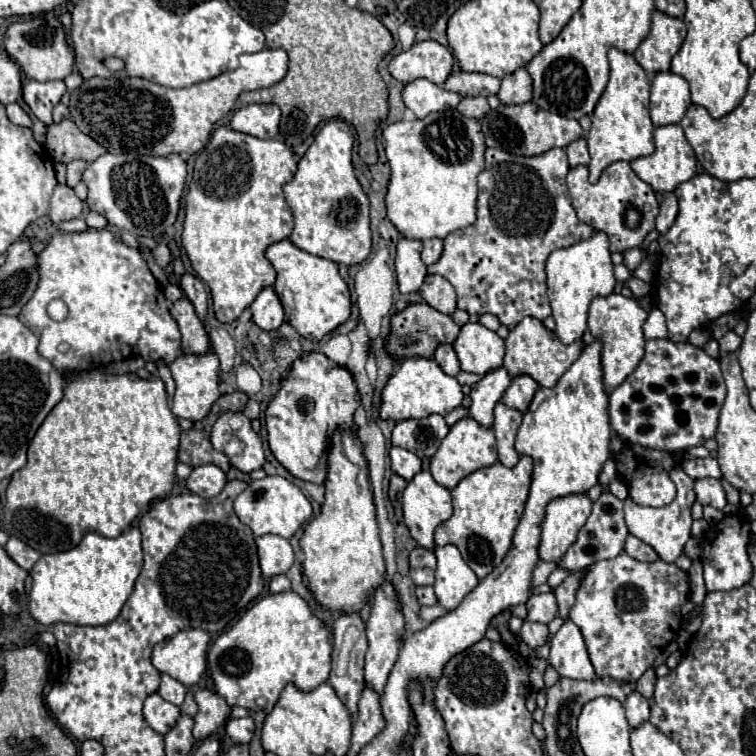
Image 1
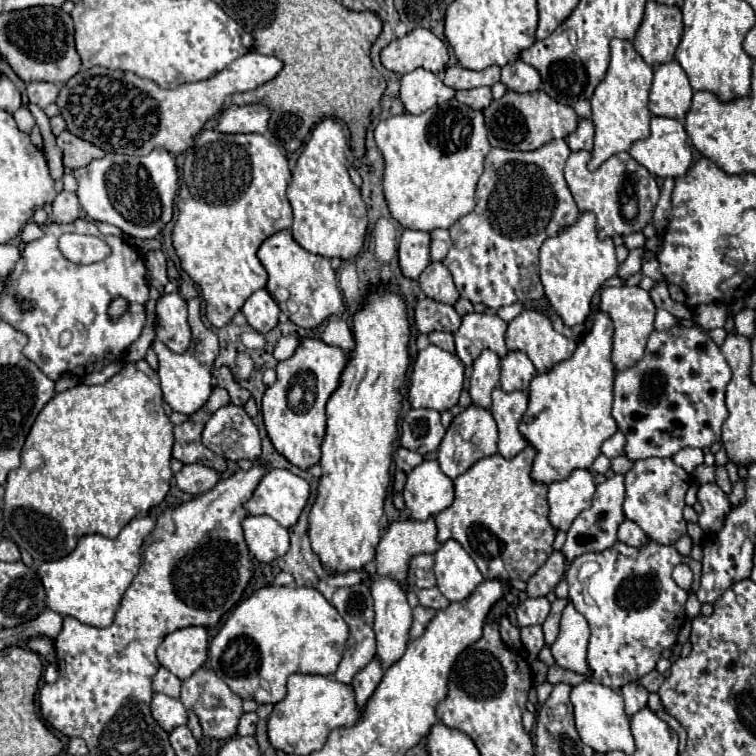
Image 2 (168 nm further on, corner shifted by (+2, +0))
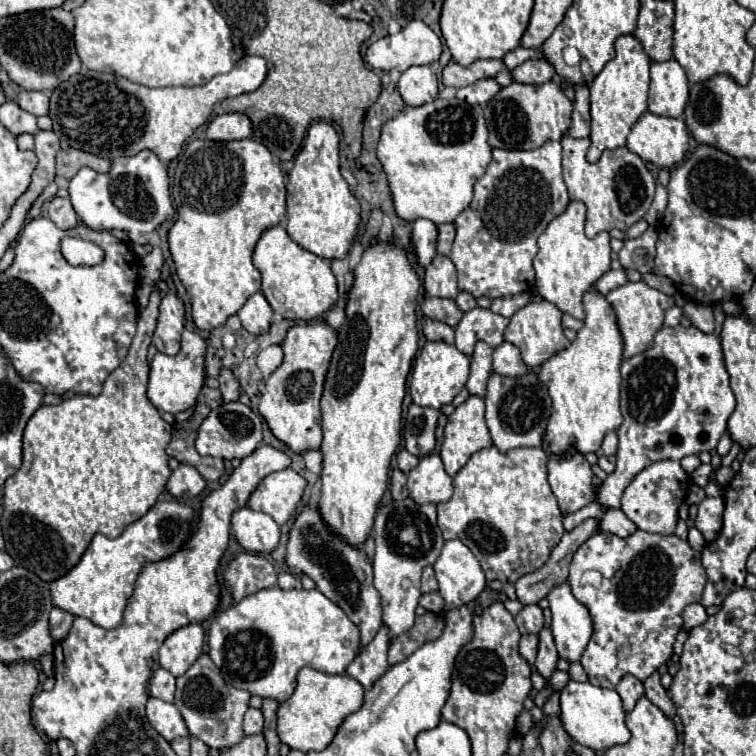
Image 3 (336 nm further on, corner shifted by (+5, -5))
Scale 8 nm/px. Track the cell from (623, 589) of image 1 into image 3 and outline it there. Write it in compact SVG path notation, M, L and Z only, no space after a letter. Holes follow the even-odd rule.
M637 530L627 538L613 534L591 536L573 556L569 568L569 586L573 596L589 608L593 618L593 636L583 652L581 666L589 682L601 688L615 690L625 674L641 682L651 676L673 654L673 642L683 628L683 608L699 602L707 582L701 554L691 550L677 536L661 536ZM585 570L601 572L601 586L581 586ZM623 642L631 644L631 656L617 660Z

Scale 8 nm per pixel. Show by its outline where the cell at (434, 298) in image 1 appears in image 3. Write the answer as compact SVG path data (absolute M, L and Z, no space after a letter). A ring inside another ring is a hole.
M435 256L433 262L425 268L423 276L423 288L429 296L437 298L451 298L455 300L459 290L457 290L457 272L453 262L447 256Z

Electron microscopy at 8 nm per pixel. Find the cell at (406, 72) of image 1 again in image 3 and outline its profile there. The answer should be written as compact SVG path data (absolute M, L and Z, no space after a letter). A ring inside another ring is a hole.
M411 20L401 32L385 36L367 48L367 62L383 72L405 72L409 66L429 66L439 56L441 42L421 20Z

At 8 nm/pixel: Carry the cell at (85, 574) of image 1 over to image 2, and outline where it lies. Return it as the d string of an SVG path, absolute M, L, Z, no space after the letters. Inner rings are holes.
M150 515L134 517L118 537L108 539L104 535L84 535L78 541L78 547L60 561L42 563L38 573L46 589L48 607L60 615L76 617L78 621L94 627L108 627L114 621L114 615L120 607L120 599L132 579L138 573L144 539L154 531L156 521Z

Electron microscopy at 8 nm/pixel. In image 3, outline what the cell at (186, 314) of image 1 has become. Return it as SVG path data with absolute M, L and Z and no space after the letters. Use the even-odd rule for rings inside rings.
M167 294L159 306L159 322L153 334L153 344L159 352L175 356L181 350L181 332L184 330L185 307L175 294Z

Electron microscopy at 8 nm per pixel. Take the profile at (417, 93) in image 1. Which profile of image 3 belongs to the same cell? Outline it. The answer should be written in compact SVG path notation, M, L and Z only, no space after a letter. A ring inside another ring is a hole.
M411 66L399 78L399 92L407 106L423 106L437 100L437 78L429 66Z

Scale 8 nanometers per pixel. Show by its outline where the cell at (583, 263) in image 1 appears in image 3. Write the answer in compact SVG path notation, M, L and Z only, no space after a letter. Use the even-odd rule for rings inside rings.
M571 202L567 210L557 216L547 230L539 236L539 252L533 260L533 268L537 274L535 290L555 304L561 312L571 314L577 320L585 318L583 312L583 294L591 290L591 286L611 270L611 246L609 246L609 234L601 232L595 238L585 236L585 204L583 202Z

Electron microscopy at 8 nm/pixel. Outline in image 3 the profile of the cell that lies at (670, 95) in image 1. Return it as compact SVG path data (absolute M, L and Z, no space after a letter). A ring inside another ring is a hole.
M677 60L651 64L649 112L657 116L681 118L689 100L689 82Z

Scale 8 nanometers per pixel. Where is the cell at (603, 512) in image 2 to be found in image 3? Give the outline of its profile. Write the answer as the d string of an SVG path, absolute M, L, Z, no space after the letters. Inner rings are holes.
M673 326L661 328L653 346L639 356L623 360L621 364L621 414L623 424L617 430L619 436L619 452L617 452L617 468L603 480L601 490L597 490L595 502L603 510L619 508L621 494L625 486L639 474L645 466L661 460L681 460L689 454L701 454L705 450L713 450L719 438L727 430L727 420L735 410L735 396L729 386L729 374L725 370L721 342L715 334L705 334L693 326Z

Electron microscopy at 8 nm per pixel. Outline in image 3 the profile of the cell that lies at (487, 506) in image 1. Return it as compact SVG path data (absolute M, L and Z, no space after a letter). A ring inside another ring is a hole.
M495 446L475 452L469 462L455 474L453 486L455 492L449 502L437 504L437 526L443 532L443 540L461 540L473 556L479 560L487 582L501 580L515 584L521 576L543 566L553 550L559 544L563 530L563 516L557 508L557 500L553 492L549 492L547 484L547 460L549 456L543 448L515 448L501 454Z

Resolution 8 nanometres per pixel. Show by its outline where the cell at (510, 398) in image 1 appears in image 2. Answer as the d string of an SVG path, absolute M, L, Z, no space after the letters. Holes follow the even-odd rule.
M508 351L506 357L500 359L500 387L506 393L516 389L528 389L536 369L532 361L522 351Z

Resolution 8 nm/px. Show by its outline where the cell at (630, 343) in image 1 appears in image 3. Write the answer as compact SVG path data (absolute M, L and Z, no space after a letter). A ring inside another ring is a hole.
M627 282L625 286L611 290L607 294L607 302L613 306L615 316L617 316L617 326L619 326L621 338L623 338L623 358L625 360L645 352L653 344L655 332L663 326L665 310L675 304L671 296L667 296L655 288L649 288L645 282Z

